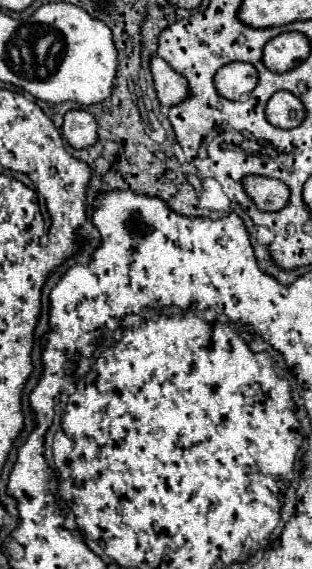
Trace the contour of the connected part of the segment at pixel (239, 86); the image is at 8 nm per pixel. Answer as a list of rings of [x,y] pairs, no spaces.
[[[228,63],[218,69],[214,77],[216,89],[226,99],[240,99],[244,93],[252,93],[258,85],[258,71],[250,63]]]

